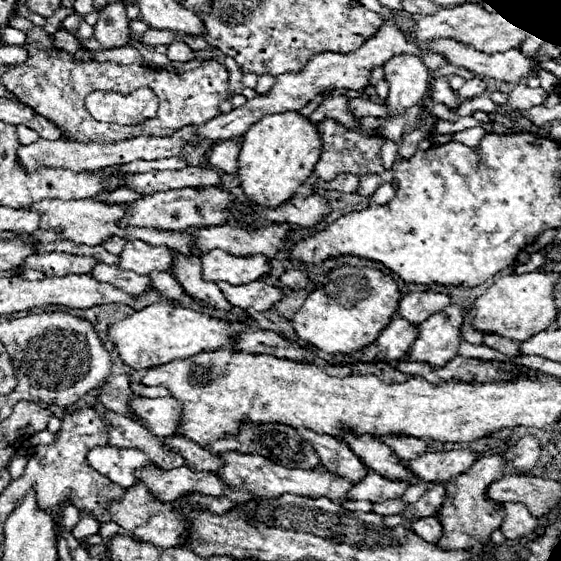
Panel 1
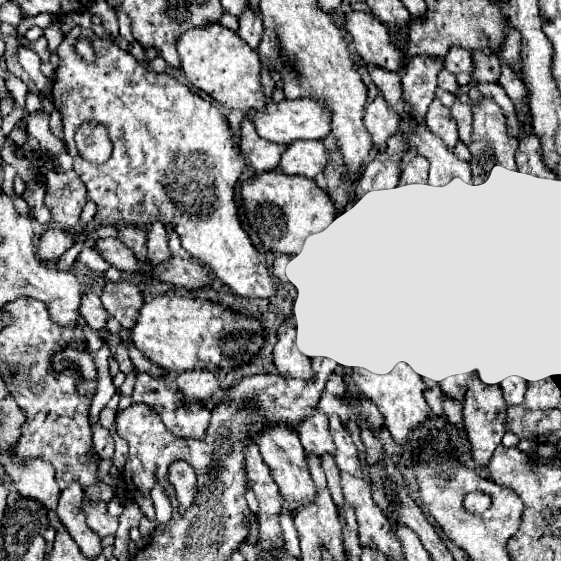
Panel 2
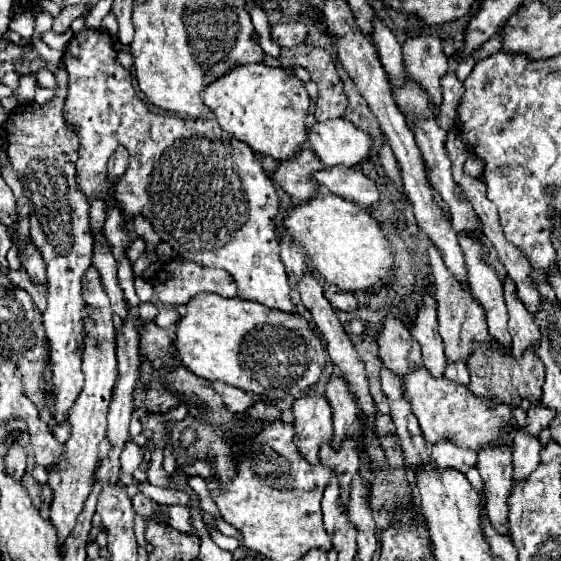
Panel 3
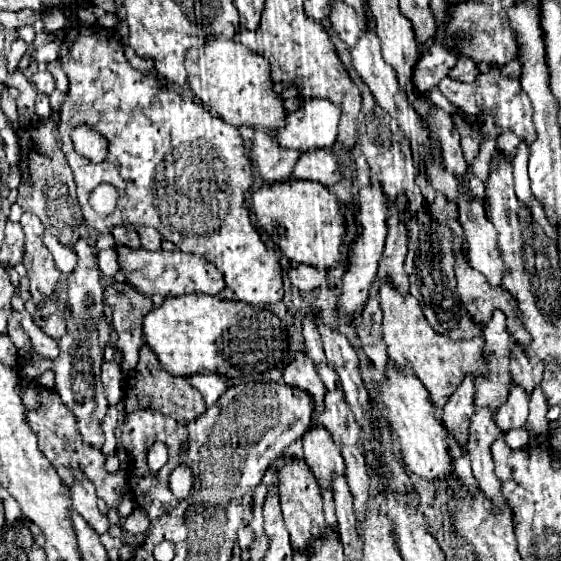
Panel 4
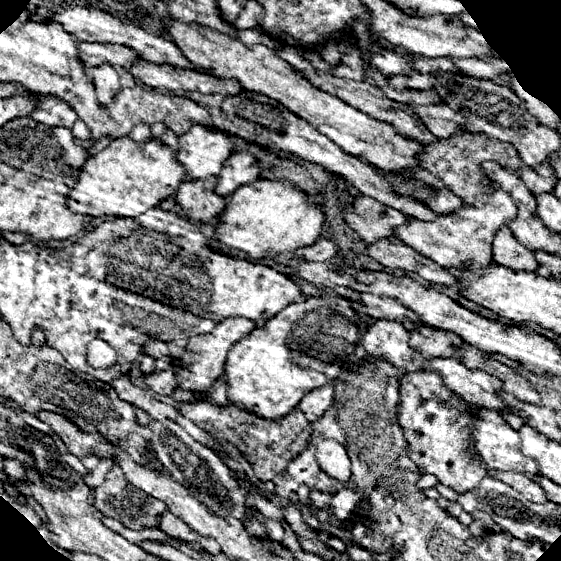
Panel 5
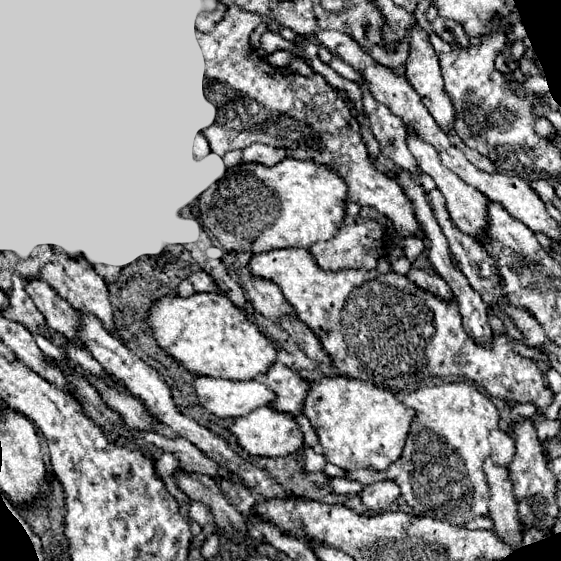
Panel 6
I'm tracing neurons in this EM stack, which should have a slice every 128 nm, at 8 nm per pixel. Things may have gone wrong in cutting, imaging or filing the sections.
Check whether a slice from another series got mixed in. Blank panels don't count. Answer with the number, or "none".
none

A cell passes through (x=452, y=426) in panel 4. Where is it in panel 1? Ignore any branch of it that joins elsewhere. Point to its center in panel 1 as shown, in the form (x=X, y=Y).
(x=162, y=416)

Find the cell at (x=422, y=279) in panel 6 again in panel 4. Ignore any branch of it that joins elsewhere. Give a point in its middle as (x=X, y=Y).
(x=151, y=239)

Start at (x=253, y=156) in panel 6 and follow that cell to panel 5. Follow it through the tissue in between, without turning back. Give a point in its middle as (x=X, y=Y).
(x=314, y=403)

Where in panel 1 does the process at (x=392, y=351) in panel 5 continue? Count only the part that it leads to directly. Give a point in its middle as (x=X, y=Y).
(x=217, y=265)

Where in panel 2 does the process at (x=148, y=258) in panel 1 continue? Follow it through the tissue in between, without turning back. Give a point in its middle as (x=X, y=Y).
(x=314, y=433)

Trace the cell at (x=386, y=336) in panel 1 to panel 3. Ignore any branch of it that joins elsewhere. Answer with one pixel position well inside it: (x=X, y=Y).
(x=346, y=182)

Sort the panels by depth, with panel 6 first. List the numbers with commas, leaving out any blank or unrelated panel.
6, 3, 5, 4, 2, 1

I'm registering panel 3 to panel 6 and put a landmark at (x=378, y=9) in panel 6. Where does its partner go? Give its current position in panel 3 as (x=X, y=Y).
(x=83, y=491)

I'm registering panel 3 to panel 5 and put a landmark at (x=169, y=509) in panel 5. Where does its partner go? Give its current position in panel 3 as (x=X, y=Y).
(x=38, y=355)

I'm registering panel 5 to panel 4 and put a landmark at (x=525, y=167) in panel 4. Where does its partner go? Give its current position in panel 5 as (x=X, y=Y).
(x=364, y=24)

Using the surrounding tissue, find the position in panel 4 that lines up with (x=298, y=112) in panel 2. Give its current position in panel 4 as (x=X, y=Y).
(x=298, y=112)

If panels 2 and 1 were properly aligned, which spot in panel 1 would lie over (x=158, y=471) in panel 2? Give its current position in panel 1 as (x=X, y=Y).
(x=152, y=94)

